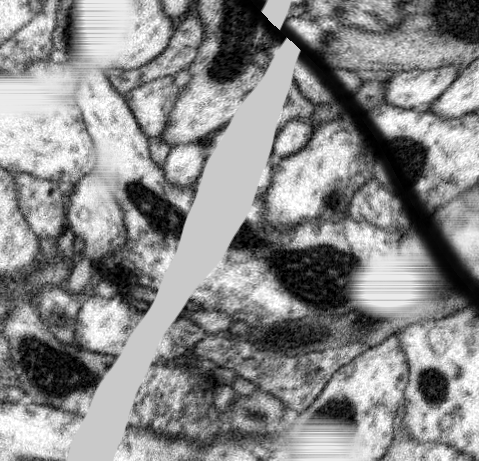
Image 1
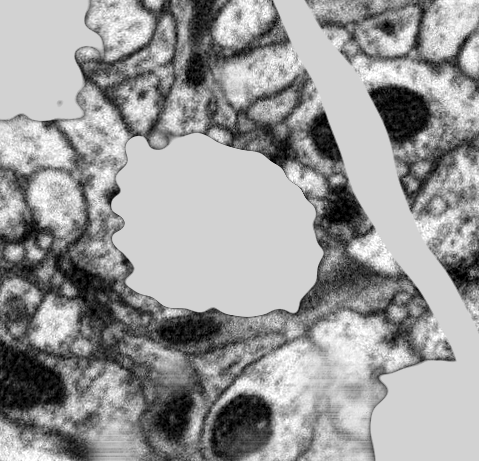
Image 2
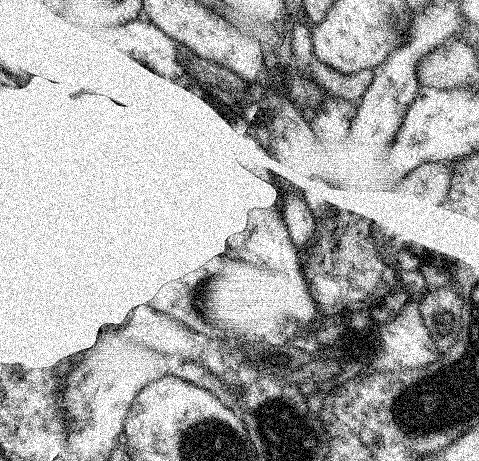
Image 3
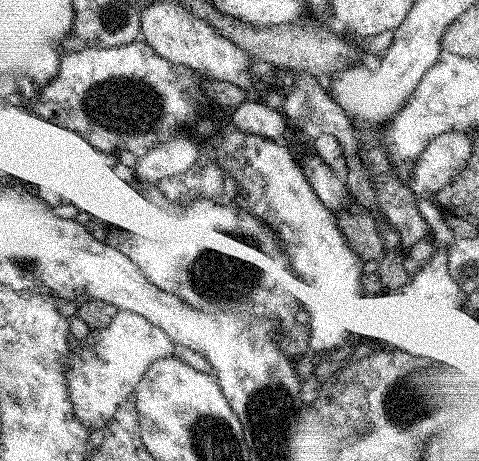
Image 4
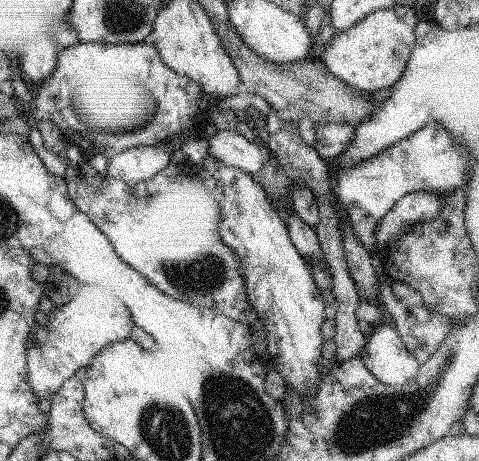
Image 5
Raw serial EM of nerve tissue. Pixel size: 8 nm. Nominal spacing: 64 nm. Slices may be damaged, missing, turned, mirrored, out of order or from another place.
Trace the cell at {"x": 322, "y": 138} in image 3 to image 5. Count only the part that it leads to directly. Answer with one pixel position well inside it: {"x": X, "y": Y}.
{"x": 331, "y": 138}

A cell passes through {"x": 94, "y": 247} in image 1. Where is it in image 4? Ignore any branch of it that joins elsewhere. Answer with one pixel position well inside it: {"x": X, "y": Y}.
{"x": 444, "y": 156}

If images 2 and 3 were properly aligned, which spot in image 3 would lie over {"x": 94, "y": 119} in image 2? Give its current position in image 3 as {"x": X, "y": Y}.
{"x": 370, "y": 131}

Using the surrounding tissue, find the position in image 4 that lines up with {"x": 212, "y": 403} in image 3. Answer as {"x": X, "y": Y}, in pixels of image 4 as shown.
{"x": 213, "y": 392}

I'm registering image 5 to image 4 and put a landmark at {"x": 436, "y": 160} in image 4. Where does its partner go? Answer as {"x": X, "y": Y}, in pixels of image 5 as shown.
{"x": 397, "y": 221}

